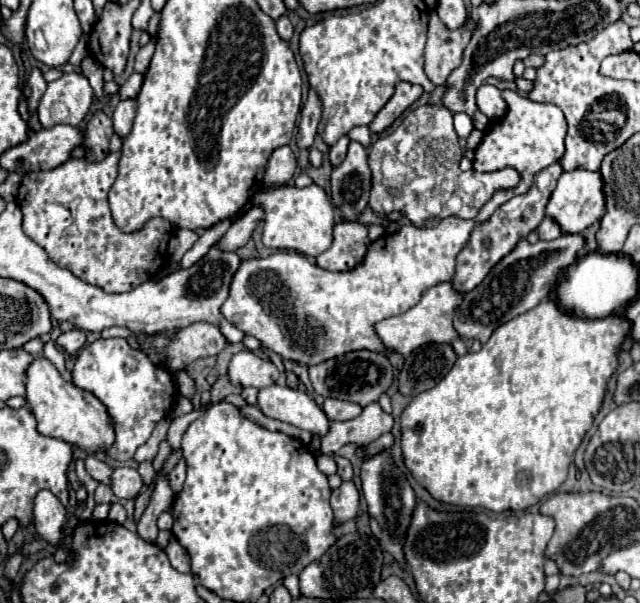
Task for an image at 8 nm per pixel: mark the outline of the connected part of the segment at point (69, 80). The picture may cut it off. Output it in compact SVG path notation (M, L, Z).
M66 73L60 79L48 83L44 97L40 99L38 115L42 127L54 127L58 121L54 117L54 105L64 105L64 121L66 125L78 127L86 117L92 105L92 87L82 73Z

